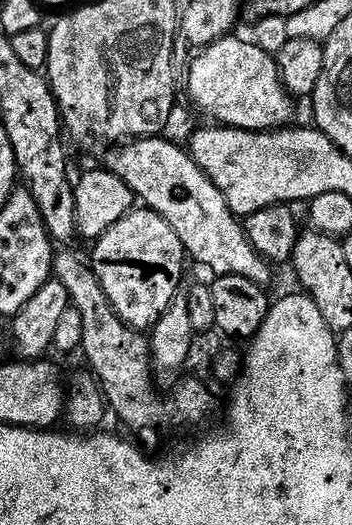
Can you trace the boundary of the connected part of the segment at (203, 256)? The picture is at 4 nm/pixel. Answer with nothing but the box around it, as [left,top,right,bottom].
[120,136,273,287]

